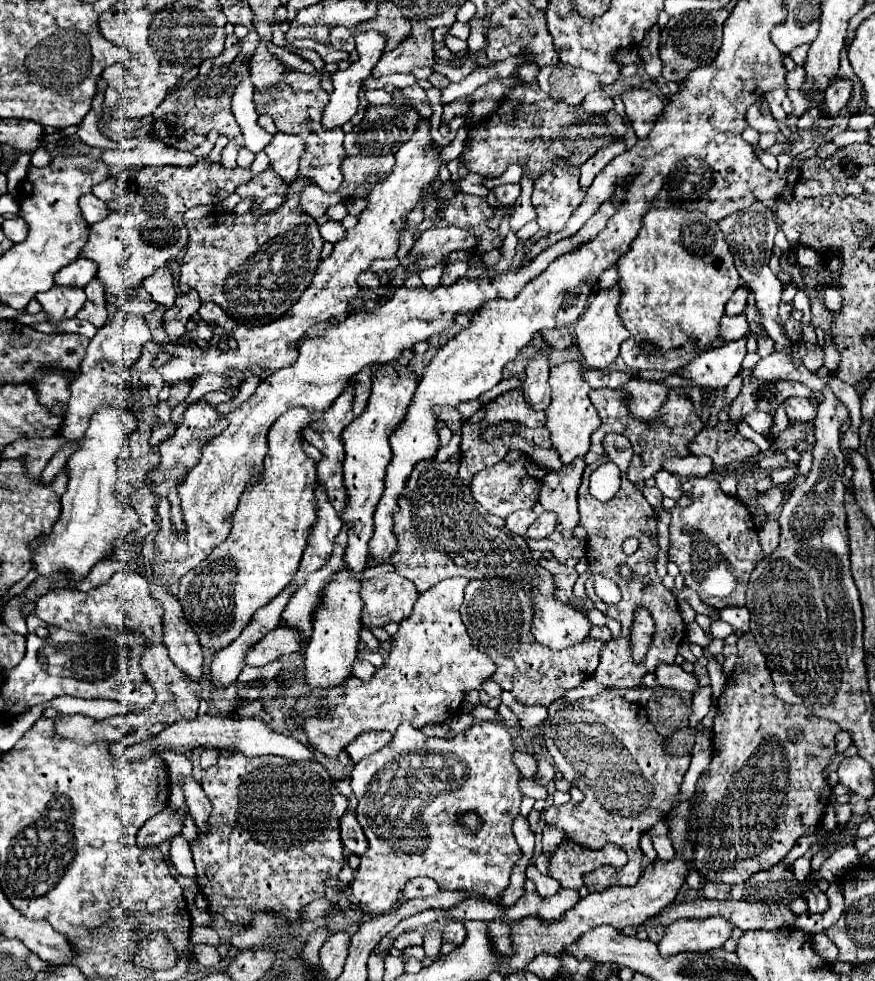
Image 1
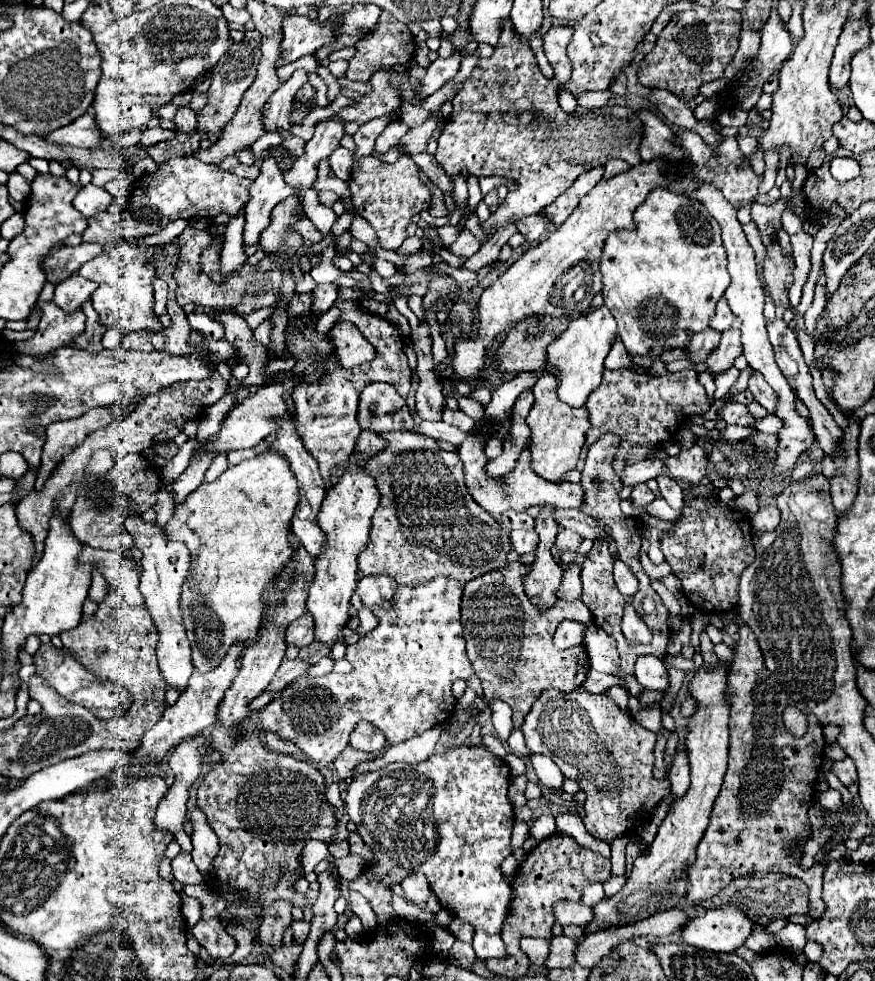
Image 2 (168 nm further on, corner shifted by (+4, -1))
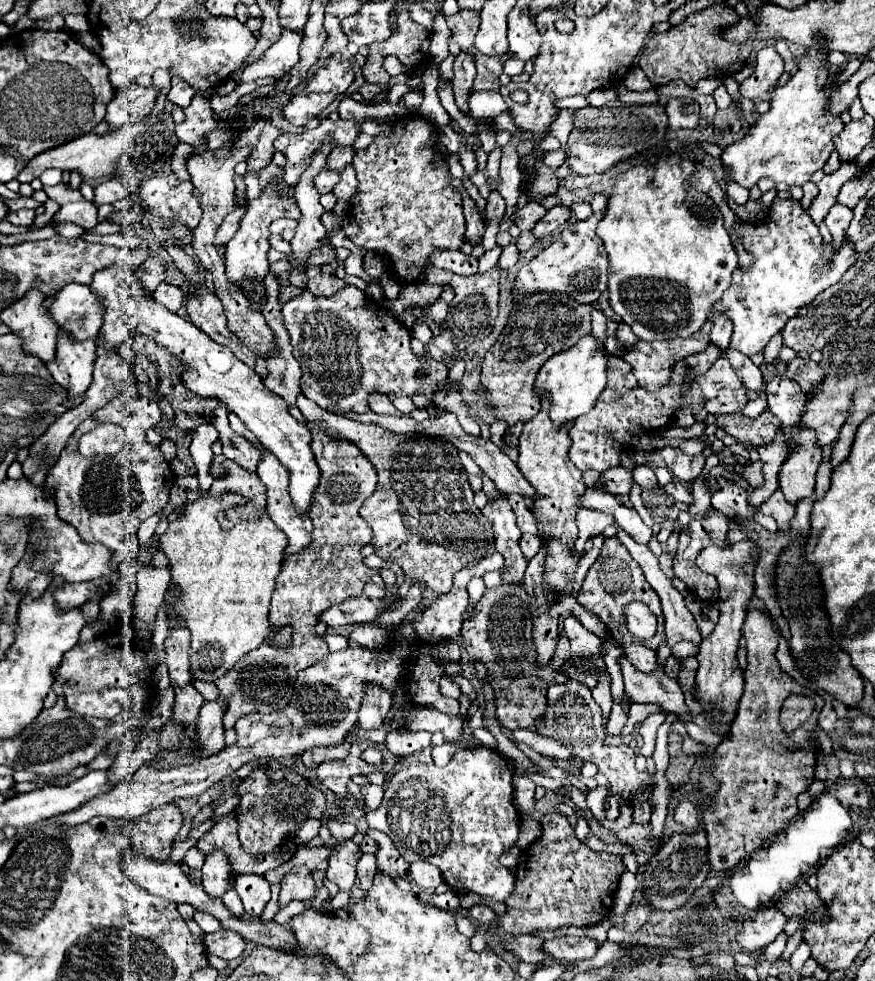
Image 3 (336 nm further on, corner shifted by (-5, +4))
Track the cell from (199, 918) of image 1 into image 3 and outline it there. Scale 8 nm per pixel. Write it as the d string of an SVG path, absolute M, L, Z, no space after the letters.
M219 930L205 936L205 946L209 954L215 954L223 960L233 960L243 954L245 940L233 930Z

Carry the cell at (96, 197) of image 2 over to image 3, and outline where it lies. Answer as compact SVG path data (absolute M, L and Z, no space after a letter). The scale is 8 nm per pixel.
M113 178L113 180L105 180L105 182L101 182L101 184L95 186L95 198L93 198L93 202L95 204L105 204L105 202L113 204L113 202L123 200L127 196L129 196L129 190L123 186L123 182L119 182L119 180Z

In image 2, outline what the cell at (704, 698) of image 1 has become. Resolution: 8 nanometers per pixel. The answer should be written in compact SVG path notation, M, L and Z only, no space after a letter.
M680 747L674 755L674 763L672 763L668 781L672 785L672 795L676 795L676 799L684 797L684 793L688 791L688 785L690 785L690 765L688 765L688 755L686 755L684 747Z

